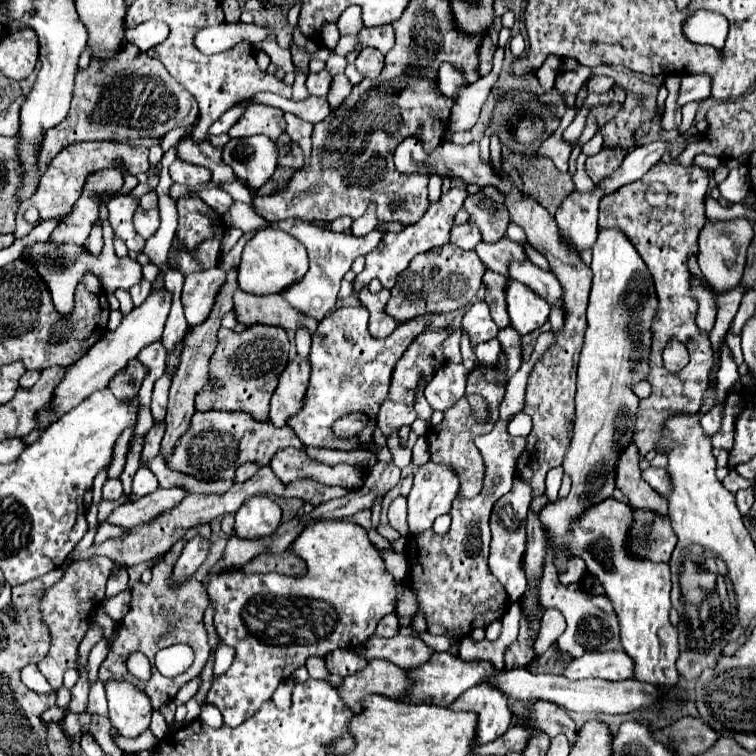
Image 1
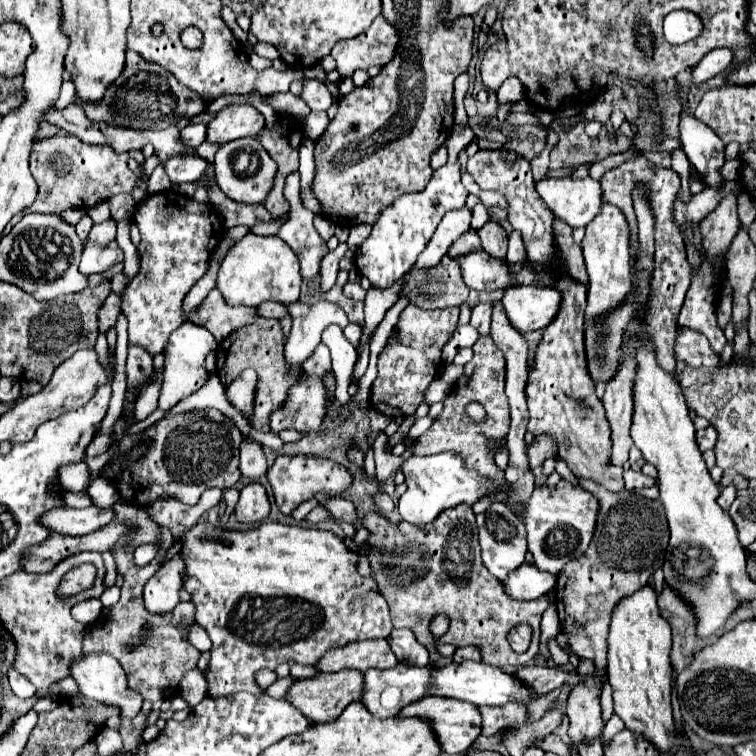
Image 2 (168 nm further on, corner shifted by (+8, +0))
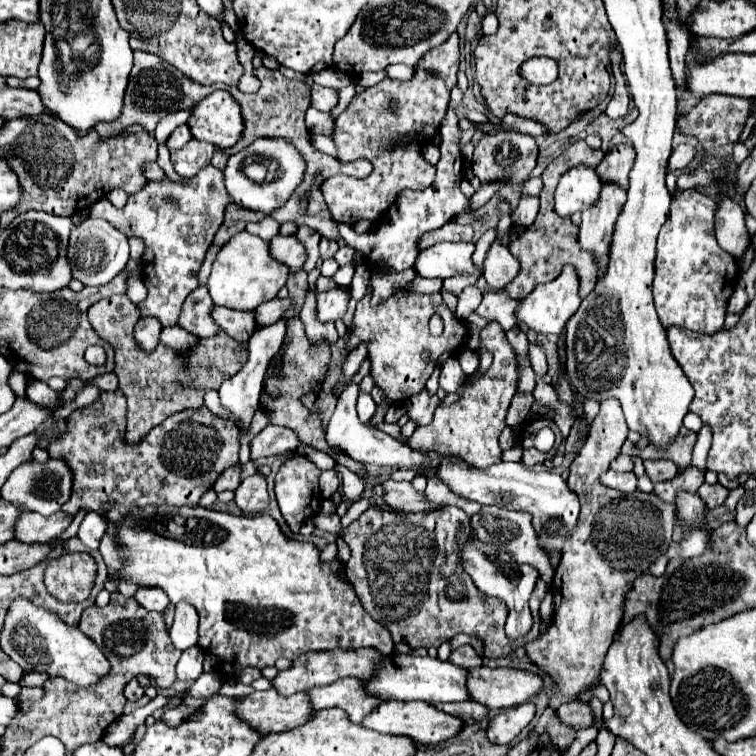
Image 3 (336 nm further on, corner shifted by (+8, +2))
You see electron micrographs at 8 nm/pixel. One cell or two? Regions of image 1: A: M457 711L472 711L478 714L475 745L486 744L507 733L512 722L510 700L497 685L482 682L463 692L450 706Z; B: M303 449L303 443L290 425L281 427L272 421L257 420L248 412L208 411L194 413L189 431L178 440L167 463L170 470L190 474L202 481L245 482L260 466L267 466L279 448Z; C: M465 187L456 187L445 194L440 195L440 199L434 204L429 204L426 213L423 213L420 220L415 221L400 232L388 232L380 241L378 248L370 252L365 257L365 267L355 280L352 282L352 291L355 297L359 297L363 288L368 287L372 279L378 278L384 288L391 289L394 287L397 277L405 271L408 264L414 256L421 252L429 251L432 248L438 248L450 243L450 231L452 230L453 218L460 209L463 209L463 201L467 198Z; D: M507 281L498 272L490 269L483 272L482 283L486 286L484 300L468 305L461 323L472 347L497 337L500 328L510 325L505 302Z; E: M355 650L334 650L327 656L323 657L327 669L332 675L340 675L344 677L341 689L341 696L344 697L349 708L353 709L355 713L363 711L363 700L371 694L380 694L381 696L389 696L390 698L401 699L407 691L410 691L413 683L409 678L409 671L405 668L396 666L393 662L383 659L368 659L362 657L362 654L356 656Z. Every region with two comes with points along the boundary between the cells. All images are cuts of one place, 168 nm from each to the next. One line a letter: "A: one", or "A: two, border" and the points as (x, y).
A: one
B: two, border (259, 466), (255, 462), (243, 463), (234, 472), (233, 481)
C: one
D: two, border (482, 301), (487, 305), (491, 318), (499, 328)
E: two, border (369, 661), (362, 669), (355, 670), (344, 677)

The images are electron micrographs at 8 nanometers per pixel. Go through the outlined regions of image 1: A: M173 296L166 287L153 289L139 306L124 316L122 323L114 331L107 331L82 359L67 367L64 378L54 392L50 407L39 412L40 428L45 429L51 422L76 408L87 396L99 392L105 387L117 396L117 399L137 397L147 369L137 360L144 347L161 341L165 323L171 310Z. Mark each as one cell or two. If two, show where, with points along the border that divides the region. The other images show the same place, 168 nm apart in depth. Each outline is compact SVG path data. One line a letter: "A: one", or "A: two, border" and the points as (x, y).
A: two, border (136, 358), (131, 359), (119, 370), (107, 382), (107, 386)

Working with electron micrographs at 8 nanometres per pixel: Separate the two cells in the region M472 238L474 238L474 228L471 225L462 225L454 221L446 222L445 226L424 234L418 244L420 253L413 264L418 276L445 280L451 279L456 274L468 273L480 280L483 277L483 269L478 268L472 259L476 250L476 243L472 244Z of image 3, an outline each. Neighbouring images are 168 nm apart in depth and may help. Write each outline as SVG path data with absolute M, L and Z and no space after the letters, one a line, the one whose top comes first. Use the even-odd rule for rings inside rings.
M446 222L434 231L424 234L418 244L419 250L425 250L439 242L472 242L474 228L471 225L462 225L458 222Z
M439 242L420 250L413 266L418 276L423 278L451 279L454 275L472 274L477 280L483 277L483 269L472 259L476 243Z

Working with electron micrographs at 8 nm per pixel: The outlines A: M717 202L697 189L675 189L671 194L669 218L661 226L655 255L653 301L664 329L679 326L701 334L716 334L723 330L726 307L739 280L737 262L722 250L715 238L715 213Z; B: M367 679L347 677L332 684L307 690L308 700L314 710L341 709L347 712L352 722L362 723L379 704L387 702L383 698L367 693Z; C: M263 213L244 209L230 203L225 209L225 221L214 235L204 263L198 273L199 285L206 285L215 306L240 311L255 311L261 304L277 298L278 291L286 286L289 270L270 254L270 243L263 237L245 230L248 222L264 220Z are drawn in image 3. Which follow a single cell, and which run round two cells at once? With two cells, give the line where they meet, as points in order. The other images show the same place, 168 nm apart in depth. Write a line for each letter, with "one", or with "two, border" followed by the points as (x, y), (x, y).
A: one
B: one
C: two, border (244, 230), (236, 233), (217, 252), (206, 284)

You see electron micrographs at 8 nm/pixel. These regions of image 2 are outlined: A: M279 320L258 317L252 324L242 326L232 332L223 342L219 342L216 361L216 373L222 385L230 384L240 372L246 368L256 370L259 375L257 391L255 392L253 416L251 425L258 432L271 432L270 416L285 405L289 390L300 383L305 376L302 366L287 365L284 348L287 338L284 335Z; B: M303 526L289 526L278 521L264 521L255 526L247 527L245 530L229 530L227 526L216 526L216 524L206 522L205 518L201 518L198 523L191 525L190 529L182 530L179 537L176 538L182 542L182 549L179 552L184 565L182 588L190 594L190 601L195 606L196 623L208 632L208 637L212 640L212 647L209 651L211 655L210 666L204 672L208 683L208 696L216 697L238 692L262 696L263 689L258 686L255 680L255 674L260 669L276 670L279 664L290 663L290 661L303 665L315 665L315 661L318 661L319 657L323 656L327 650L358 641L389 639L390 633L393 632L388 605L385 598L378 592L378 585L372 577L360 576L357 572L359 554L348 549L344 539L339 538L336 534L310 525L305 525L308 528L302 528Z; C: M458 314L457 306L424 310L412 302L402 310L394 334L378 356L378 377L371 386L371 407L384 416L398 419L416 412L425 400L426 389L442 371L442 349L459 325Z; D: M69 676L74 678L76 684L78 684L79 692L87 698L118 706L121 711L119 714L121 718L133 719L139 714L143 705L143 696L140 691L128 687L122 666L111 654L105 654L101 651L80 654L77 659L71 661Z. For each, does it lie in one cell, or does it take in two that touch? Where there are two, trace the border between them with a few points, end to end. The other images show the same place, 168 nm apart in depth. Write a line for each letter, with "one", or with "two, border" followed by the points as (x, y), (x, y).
A: one
B: one
C: one
D: one

